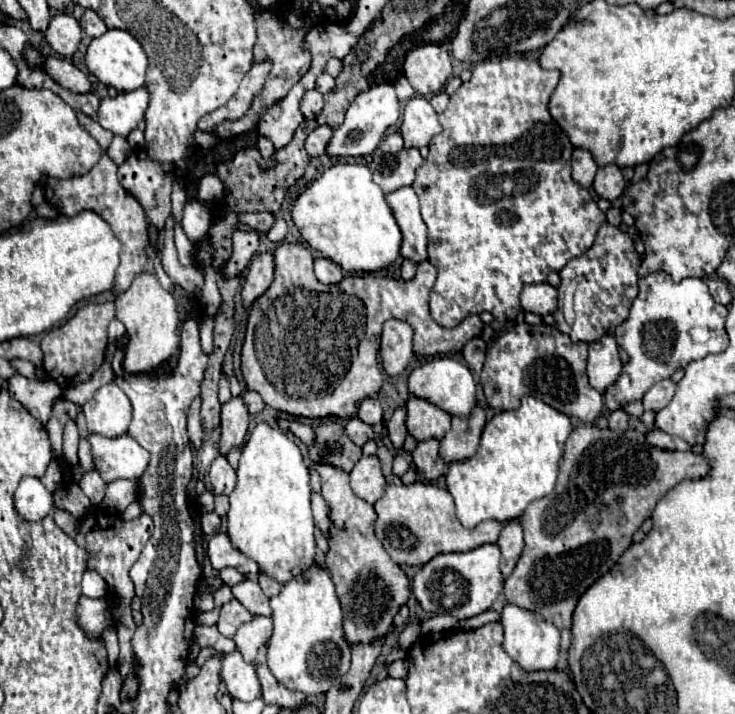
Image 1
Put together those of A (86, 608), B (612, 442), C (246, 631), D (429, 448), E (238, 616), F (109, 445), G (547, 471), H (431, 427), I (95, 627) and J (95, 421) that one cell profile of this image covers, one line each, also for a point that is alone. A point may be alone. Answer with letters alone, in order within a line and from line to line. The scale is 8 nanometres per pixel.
A I
B
C
D
E
F
G
H
J

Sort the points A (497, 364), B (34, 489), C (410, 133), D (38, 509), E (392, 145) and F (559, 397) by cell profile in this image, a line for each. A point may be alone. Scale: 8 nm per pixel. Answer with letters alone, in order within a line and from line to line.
A F
B D
C
E

